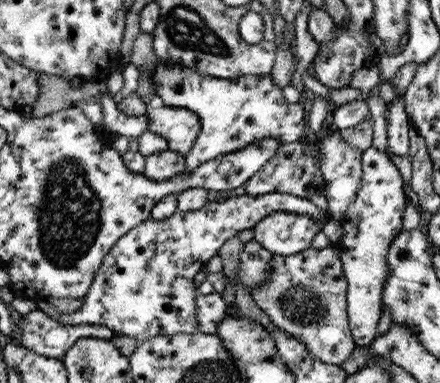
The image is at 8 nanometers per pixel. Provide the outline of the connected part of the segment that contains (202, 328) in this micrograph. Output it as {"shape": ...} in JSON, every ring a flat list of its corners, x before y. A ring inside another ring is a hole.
{"shape":[[216,291,209,294,197,294,195,297,197,302,197,330,203,334,214,334,217,328,217,322,221,322,221,318,226,314,223,297]]}

